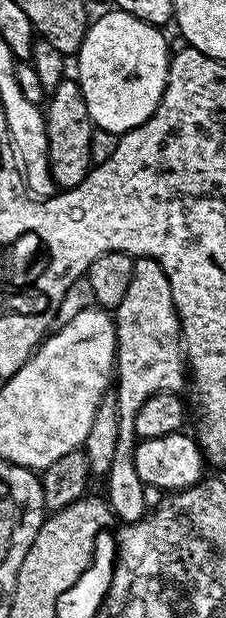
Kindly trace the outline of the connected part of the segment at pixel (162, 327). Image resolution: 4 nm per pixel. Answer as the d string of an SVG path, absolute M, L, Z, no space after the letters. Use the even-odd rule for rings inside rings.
M137 258L133 265L133 275L130 277L130 285L126 288L126 295L114 308L114 322L116 325L116 366L114 368L114 394L116 396L116 408L120 414L120 437L128 441L133 438L134 417L138 413L140 403L146 401L152 395L183 392L186 387L186 356L184 344L180 333L180 318L176 315L174 297L170 293L170 281L158 265L158 261Z

